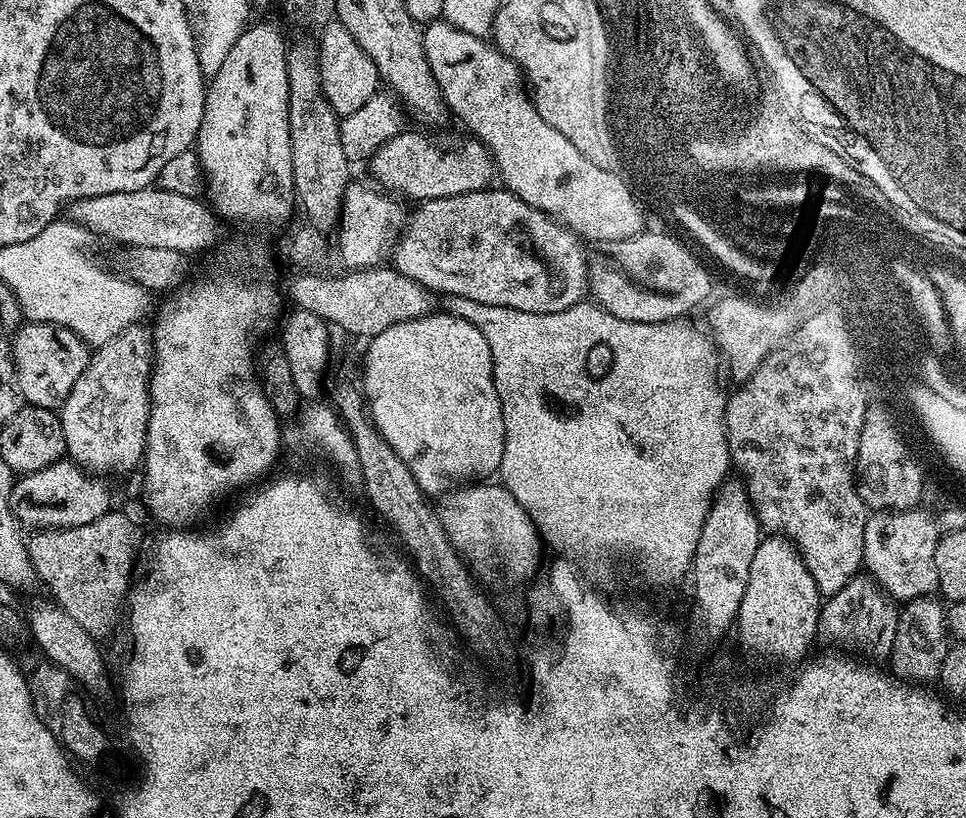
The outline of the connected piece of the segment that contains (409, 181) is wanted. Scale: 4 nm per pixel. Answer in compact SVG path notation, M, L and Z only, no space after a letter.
M401 130L370 158L373 176L371 179L385 193L401 192L402 195L409 196L412 202L419 202L461 196L467 192L483 192L493 183L492 155L479 140L468 138L464 148L440 149L436 144L427 144L418 133L408 131Z

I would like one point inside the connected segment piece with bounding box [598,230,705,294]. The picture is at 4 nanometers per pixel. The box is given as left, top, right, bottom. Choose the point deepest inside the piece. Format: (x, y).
(657, 261)

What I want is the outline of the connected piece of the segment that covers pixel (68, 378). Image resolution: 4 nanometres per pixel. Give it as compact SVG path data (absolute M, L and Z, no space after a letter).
M24 322L17 327L14 335L10 340L12 349L12 358L16 365L16 387L23 399L34 408L51 408L59 409L64 403L66 397L74 382L86 370L90 359L89 345L78 338L70 329L63 328L57 324L37 324L35 322Z

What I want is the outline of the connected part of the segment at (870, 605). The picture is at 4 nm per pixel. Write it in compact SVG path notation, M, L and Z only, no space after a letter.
M858 574L838 590L838 594L827 597L821 603L820 617L816 627L819 643L833 644L833 649L848 654L861 652L864 656L873 656L876 660L887 661L892 655L894 630L898 630L900 608L871 576Z

